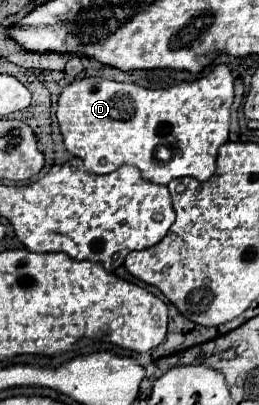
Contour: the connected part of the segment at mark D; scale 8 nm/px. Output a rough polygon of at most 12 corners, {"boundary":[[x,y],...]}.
{"boundary":[[227,65],[171,89],[87,77],[57,121],[89,173],[207,181]]}

